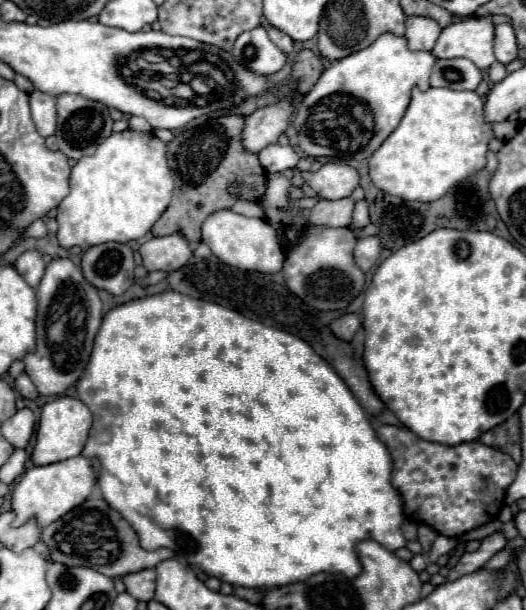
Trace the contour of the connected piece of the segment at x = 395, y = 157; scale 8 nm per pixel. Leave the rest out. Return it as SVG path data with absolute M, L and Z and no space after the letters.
M415 88L403 120L369 158L369 176L379 190L391 196L399 196L403 200L433 202L449 192L455 184L467 180L469 174L475 174L485 166L485 154L491 136L491 126L483 122L483 98L475 92L457 92L451 88L429 88L421 92Z

